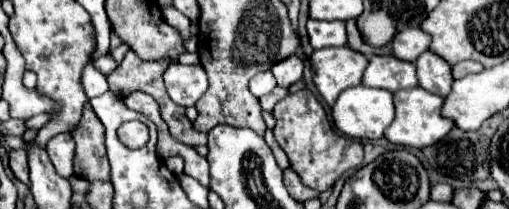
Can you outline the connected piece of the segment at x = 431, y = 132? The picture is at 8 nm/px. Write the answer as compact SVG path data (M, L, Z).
M420 86L396 92L394 94L394 104L396 104L396 118L386 128L386 134L384 134L392 144L410 146L410 148L426 148L426 146L432 146L432 144L440 142L454 128L454 122L440 114L444 98L438 96L438 94L426 92Z

